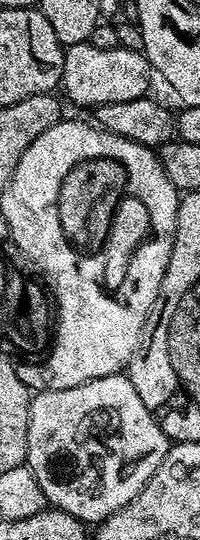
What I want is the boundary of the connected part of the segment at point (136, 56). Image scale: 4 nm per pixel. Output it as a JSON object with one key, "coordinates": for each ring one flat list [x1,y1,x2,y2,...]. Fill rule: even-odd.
{"coordinates":[[89,41,75,43,73,47,67,48,60,81,69,101,80,107,95,109,105,107,107,103,145,98,149,94,150,64,139,50,127,51,126,47,121,45,114,49,98,49]]}

